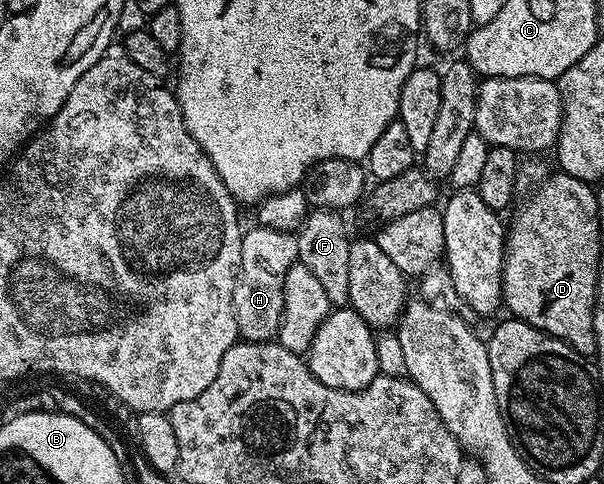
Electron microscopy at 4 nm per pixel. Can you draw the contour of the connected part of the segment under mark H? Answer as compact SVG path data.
M262 225L252 228L246 228L241 239L241 266L233 296L237 331L246 341L273 341L285 306L285 272L298 264L297 234Z

